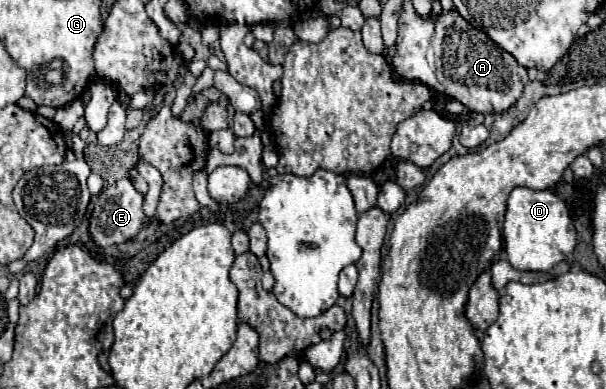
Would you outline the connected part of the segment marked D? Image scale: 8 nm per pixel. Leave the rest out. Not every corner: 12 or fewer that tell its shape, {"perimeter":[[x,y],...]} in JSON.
{"perimeter":[[515,187],[503,241],[515,269],[549,271],[575,249],[553,191]]}

